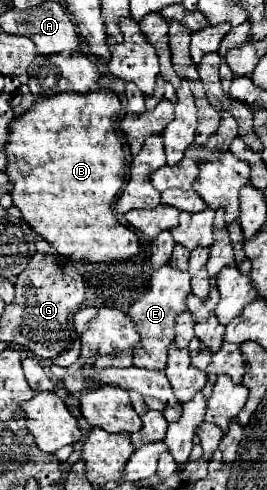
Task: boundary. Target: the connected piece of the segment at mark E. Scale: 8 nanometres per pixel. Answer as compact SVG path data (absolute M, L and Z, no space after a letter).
M164 264L162 268L154 270L150 278L150 290L136 300L130 308L128 314L136 326L136 332L140 334L142 346L136 350L134 364L142 368L152 368L152 370L164 370L166 368L166 350L174 342L174 326L176 326L176 316L186 310L184 298L190 292L190 274L182 272L170 264Z

